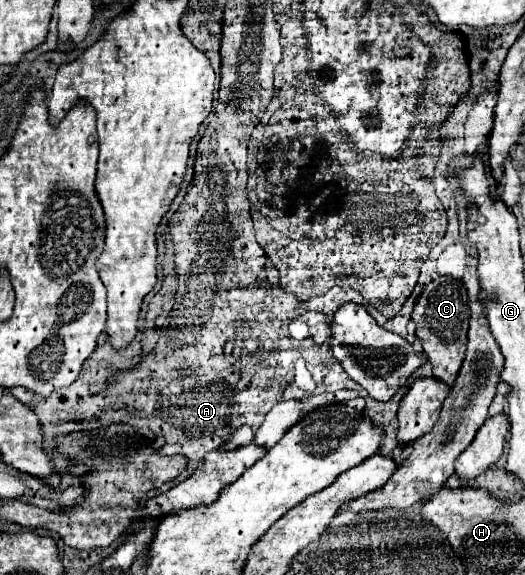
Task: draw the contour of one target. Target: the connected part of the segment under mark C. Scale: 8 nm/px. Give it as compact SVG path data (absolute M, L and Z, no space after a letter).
M440 276L438 280L430 282L424 292L420 294L412 320L416 322L416 336L422 342L426 358L434 366L434 378L444 382L446 386L452 388L460 364L464 360L466 352L466 332L468 332L468 318L470 318L470 308L468 308L468 294L466 286L460 280L454 280L450 276Z

